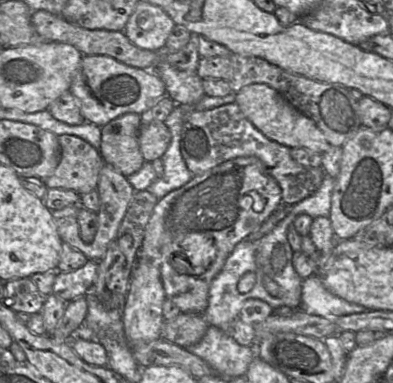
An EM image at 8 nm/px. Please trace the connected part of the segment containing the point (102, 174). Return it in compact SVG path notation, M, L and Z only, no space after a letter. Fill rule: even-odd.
M62 134L58 136L58 140L61 149L60 160L53 174L43 179L46 187L73 190L80 195L97 189L100 200L97 212L97 231L92 242L86 243L80 236L77 220L81 207L80 203L51 211L58 234L62 241L81 251L88 259L99 261L105 255L110 242L116 236L135 190L127 177L110 164L105 163L99 149L96 149L84 139L72 134Z

